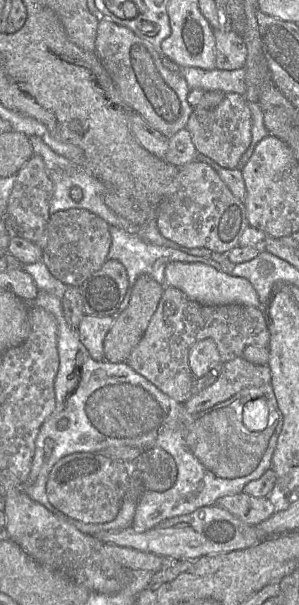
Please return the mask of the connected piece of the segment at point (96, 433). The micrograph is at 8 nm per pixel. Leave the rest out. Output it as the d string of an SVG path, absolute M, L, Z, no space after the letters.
M38 291L33 303L54 316L58 326L59 355L59 368L54 382L55 409L39 429L31 471L23 484L24 491L33 501L53 513L54 506L47 498L46 485L52 468L62 457L79 452L99 453L109 447L131 446L144 450L160 447L172 455L179 469L179 477L173 480L172 488L166 492L143 492L137 504L132 527L138 532L145 532L165 520L188 515L201 507L217 505L225 496L244 492L248 482L259 479L272 467L273 453L283 425L282 413L278 408L272 384L246 388L230 399L214 405L221 406L219 408L211 407L190 413L184 403L162 392L127 362L95 361L80 342L78 330L67 323L59 297Z

